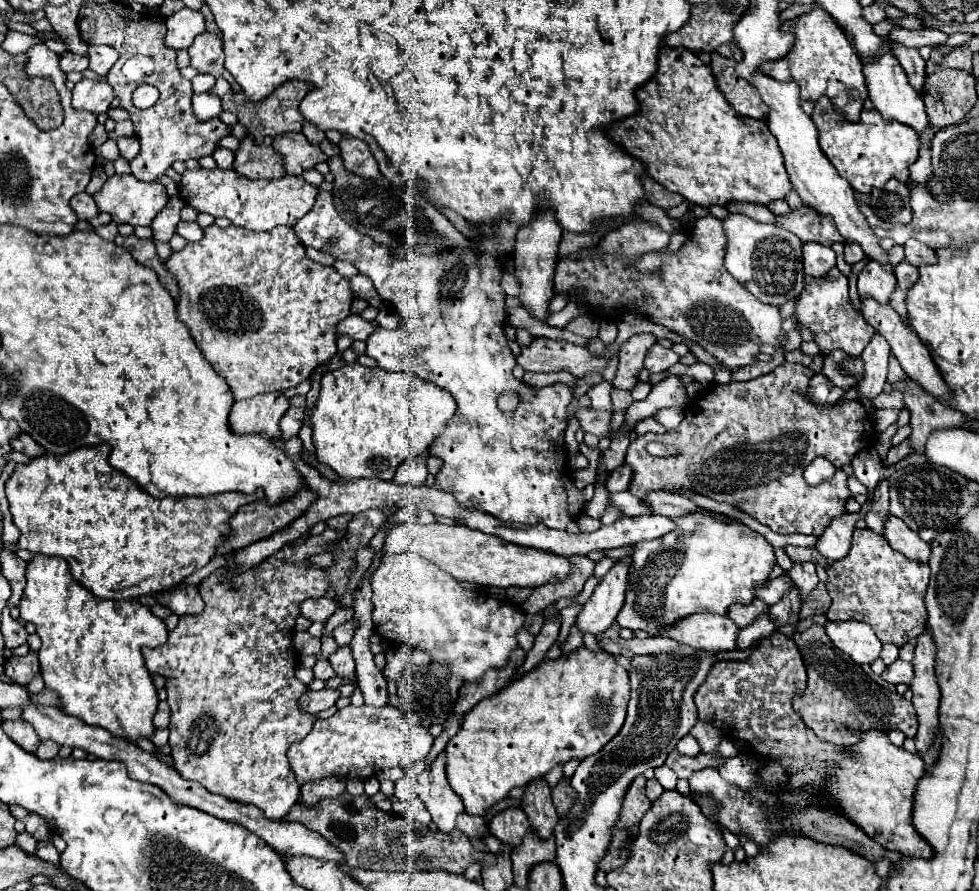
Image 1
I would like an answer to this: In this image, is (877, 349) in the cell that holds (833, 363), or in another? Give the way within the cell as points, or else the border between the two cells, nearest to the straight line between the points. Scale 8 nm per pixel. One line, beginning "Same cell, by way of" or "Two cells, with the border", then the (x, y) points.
Two cells, with the border (857, 388), (858, 384), (861, 381), (863, 381), (865, 374), (865, 364), (862, 358), (860, 357)

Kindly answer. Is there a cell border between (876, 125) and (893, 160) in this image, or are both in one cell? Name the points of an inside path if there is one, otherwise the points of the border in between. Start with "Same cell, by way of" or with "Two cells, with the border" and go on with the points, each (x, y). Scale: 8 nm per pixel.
Same cell, by way of (885, 142)

